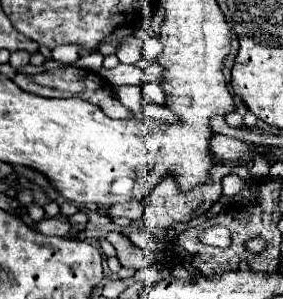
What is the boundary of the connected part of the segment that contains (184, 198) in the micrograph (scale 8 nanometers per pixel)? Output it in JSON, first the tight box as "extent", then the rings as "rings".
{"extent":[144,159,246,237],"rings":[[[218,159],[214,161],[212,165],[212,171],[210,171],[210,179],[212,183],[202,183],[202,185],[196,185],[192,187],[190,191],[182,191],[176,183],[176,179],[172,175],[166,175],[166,179],[162,179],[156,189],[152,191],[152,195],[148,197],[146,201],[146,213],[144,213],[144,225],[146,225],[146,233],[154,235],[154,237],[160,237],[168,227],[174,227],[176,223],[186,223],[190,221],[192,217],[200,215],[204,209],[210,209],[222,195],[222,185],[220,185],[220,179],[224,175],[230,175],[230,173],[238,173],[240,177],[246,177],[246,167],[244,165],[230,165],[230,163],[220,163]]]}

